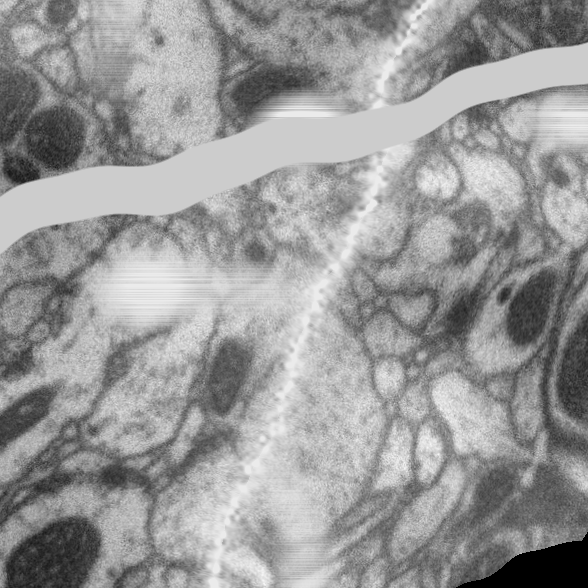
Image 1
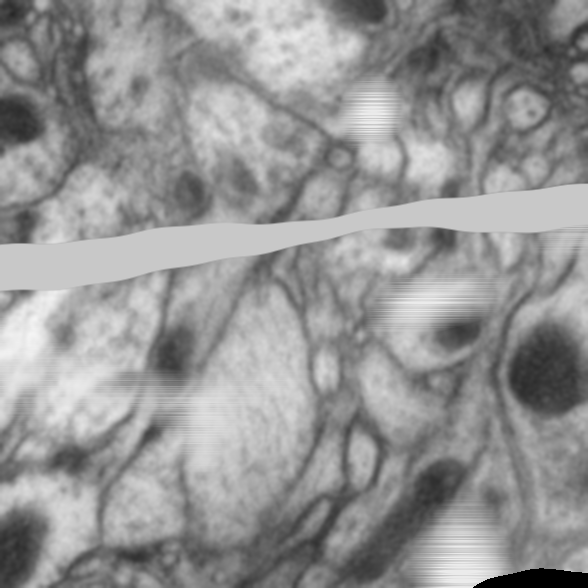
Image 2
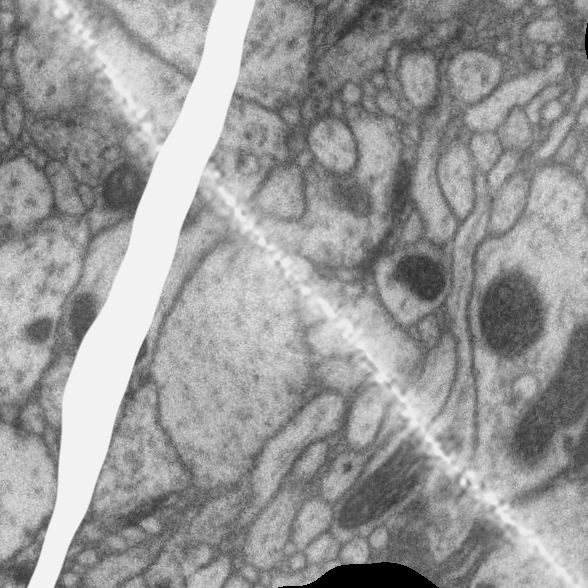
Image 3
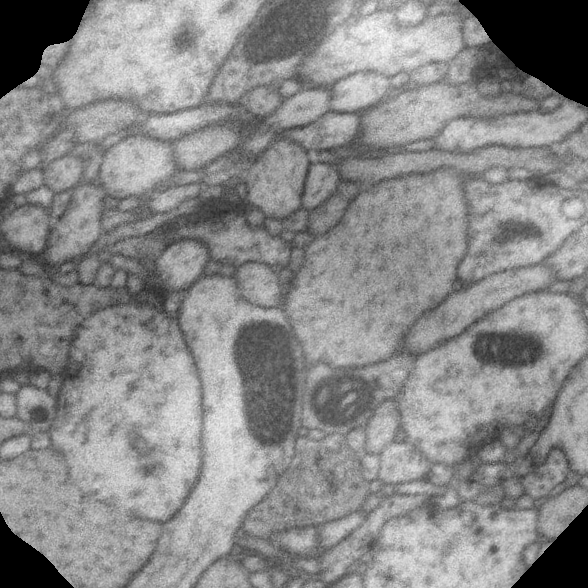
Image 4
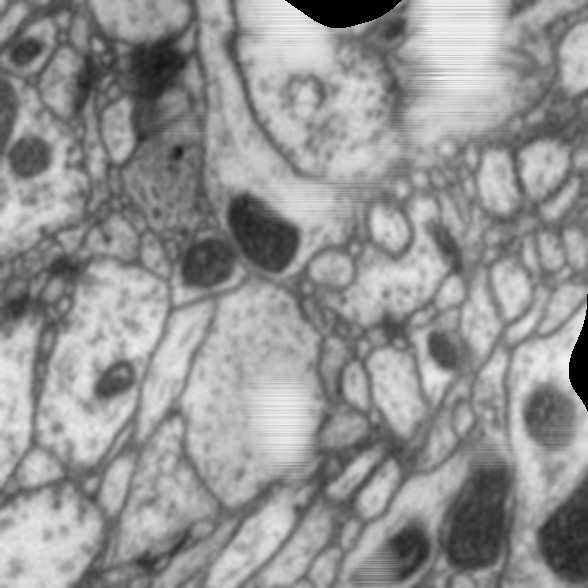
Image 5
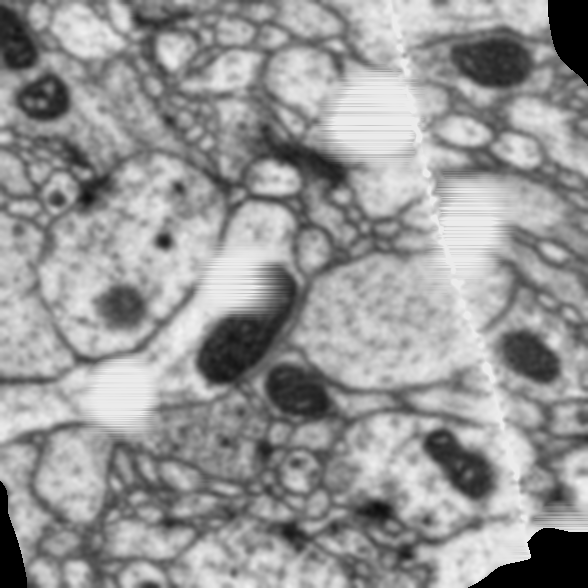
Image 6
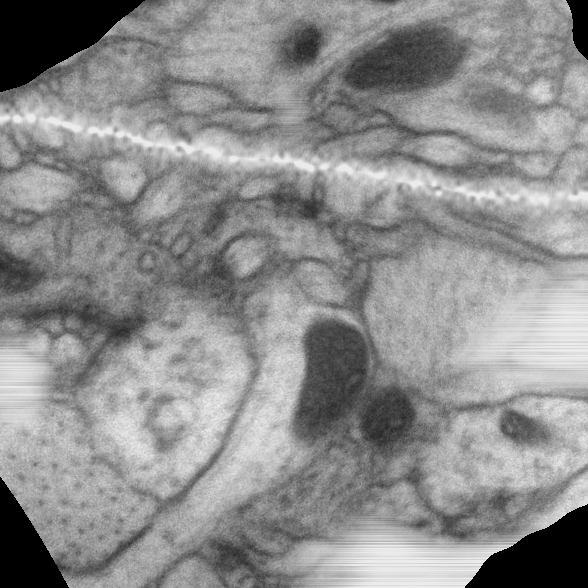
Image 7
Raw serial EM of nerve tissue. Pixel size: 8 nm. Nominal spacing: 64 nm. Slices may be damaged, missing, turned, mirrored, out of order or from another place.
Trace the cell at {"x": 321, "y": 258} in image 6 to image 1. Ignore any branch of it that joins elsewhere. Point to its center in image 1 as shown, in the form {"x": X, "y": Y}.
{"x": 382, "y": 235}

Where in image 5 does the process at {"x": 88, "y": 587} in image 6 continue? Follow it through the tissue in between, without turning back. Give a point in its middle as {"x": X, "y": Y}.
{"x": 9, "y": 24}

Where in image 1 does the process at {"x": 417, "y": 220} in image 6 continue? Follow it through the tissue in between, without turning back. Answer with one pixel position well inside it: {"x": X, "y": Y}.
{"x": 390, "y": 378}

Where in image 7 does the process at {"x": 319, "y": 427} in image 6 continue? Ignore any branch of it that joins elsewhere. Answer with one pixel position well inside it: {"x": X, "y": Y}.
{"x": 402, "y": 460}

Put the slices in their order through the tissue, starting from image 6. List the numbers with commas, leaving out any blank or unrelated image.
6, 4, 7, 5, 3, 2, 1

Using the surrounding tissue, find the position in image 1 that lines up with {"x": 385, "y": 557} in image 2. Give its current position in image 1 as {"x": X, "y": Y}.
{"x": 442, "y": 555}

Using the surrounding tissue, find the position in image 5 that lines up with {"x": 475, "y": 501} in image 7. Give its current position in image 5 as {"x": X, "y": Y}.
{"x": 70, "y": 298}

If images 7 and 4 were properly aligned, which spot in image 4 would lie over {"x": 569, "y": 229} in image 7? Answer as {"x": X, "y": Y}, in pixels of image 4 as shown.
{"x": 463, "y": 124}

